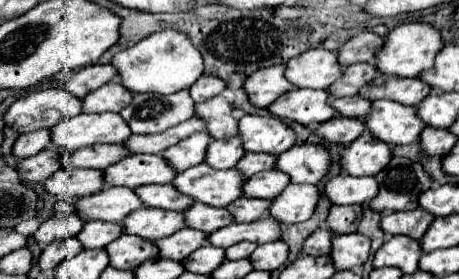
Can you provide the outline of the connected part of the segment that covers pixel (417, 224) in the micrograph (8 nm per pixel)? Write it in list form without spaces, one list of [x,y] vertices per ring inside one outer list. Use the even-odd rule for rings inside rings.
[[[414,209],[402,213],[386,213],[380,221],[380,227],[386,235],[406,235],[418,241],[430,227],[430,221],[434,221],[430,213],[426,213],[424,209]]]

